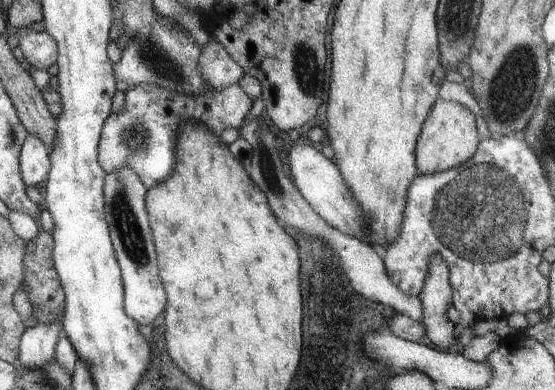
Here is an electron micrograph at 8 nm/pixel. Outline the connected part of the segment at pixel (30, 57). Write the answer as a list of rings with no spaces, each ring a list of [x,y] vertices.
[[[46,31],[19,33],[17,45],[32,68],[47,69],[57,62],[57,42]]]

